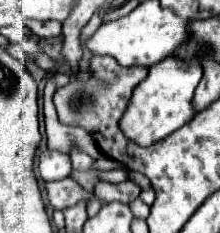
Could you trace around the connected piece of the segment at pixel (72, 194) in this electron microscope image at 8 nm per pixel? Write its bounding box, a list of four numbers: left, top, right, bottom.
[45,179,93,209]

